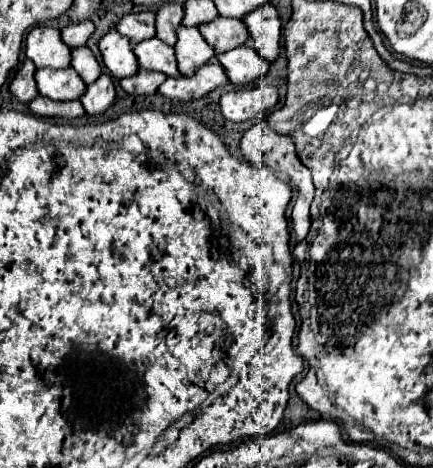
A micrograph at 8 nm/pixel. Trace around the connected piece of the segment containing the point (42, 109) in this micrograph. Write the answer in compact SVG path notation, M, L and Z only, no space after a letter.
M37 96L31 104L29 104L31 112L43 118L81 118L85 116L85 108L81 106L79 100L71 100L71 102L55 102L49 100L45 96Z

